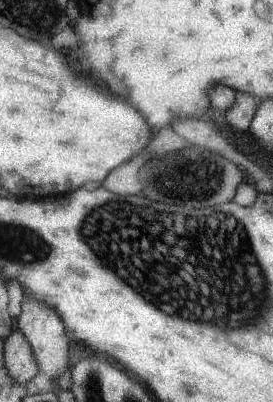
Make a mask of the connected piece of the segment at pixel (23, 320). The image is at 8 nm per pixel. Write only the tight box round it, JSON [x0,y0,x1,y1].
[18,294,69,381]

